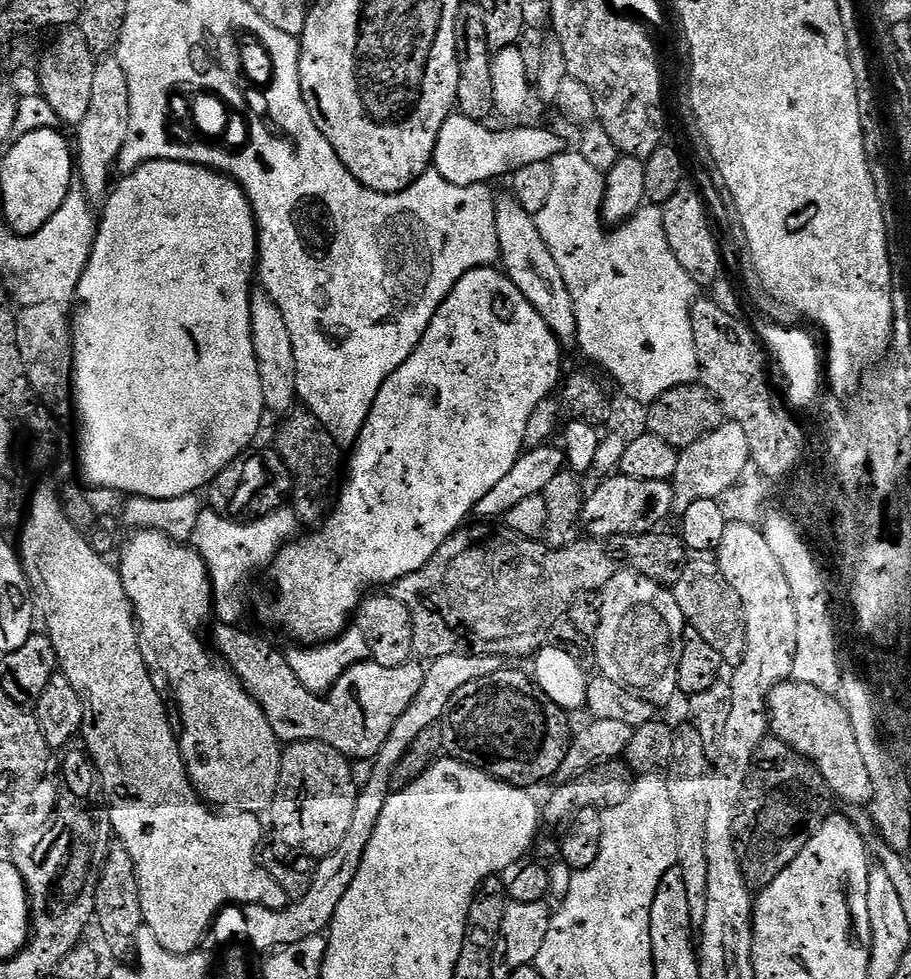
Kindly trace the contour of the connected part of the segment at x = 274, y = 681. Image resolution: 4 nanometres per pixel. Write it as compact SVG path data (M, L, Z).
M223 622L213 623L211 643L224 663L233 669L236 677L243 682L245 690L262 706L281 745L322 742L341 752L343 756L348 757L349 761L371 760L376 757L378 750L382 750L382 746L386 746L386 740L390 738L390 732L397 725L398 718L402 718L402 714L409 709L410 704L417 697L418 690L422 690L426 671L423 663L409 662L402 666L378 666L375 660L369 658L363 664L355 664L350 670L346 670L346 674L342 674L342 678L327 694L311 692L306 690L306 686L302 686L302 682L298 682L298 674L290 670L290 662L283 651L279 652L270 641L263 640L262 637L255 636L254 633L240 627Z

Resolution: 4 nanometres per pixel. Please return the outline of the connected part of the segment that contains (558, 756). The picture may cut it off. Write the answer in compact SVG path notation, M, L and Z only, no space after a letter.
M505 670L498 674L490 674L490 678L478 678L478 682L470 682L458 690L452 699L452 707L442 721L444 730L444 752L451 759L471 768L493 776L495 780L505 780L515 788L535 789L535 784L543 780L552 780L562 766L566 754L572 745L574 727L568 721L569 713L557 706L539 686L535 679L524 672Z

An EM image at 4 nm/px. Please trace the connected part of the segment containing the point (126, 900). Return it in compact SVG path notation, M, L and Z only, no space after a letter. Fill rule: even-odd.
M114 844L108 851L107 860L100 871L98 889L95 895L96 926L99 926L102 938L109 952L116 958L122 960L128 959L135 953L138 930L144 925L144 915L142 914L141 895L138 892L137 870L133 859L123 845Z

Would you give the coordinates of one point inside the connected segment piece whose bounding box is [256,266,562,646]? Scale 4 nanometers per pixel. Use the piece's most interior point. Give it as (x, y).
(447, 425)

